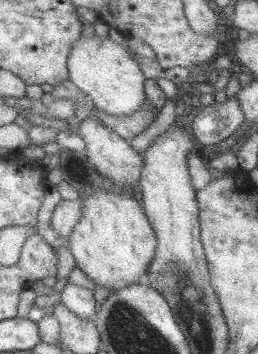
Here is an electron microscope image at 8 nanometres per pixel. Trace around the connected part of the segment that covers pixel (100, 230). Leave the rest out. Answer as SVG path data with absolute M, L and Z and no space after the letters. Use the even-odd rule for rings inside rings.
M105 185L102 190L82 198L84 200L84 215L82 215L80 223L74 227L74 232L70 238L70 251L74 256L75 264L86 272L96 285L105 286L114 292L146 281L150 265L157 255L158 237L156 236L156 229L150 223L149 216L146 215L142 201L129 195L126 196L126 194L109 192L108 189Z

